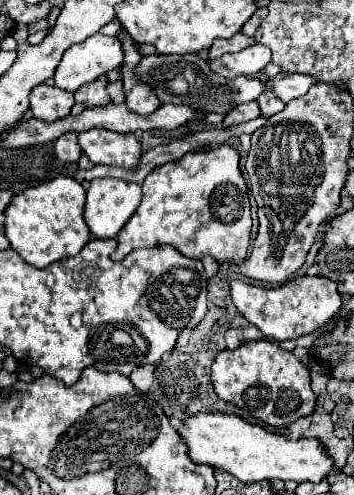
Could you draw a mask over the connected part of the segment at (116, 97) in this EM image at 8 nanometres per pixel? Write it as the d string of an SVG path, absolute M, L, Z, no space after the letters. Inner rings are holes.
M118 80L118 82L110 82L106 90L108 90L110 98L112 98L112 104L122 104L122 102L124 102L124 90L122 90L122 80Z

